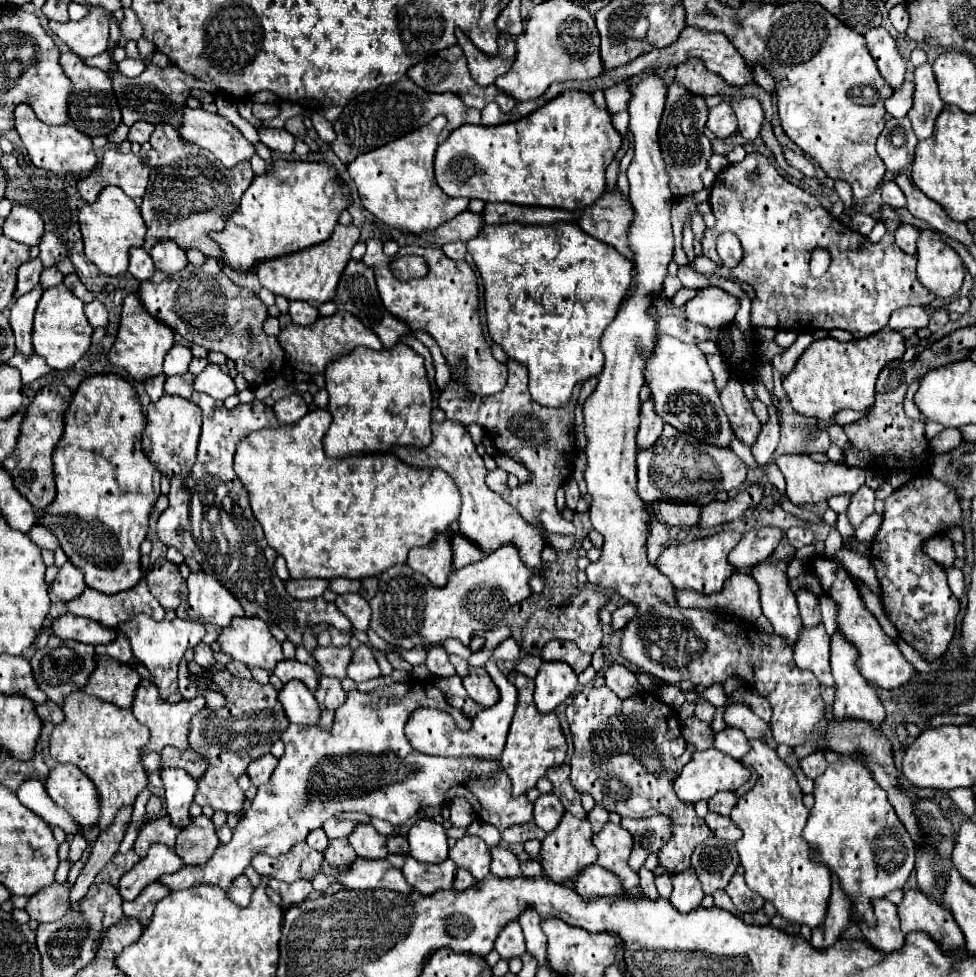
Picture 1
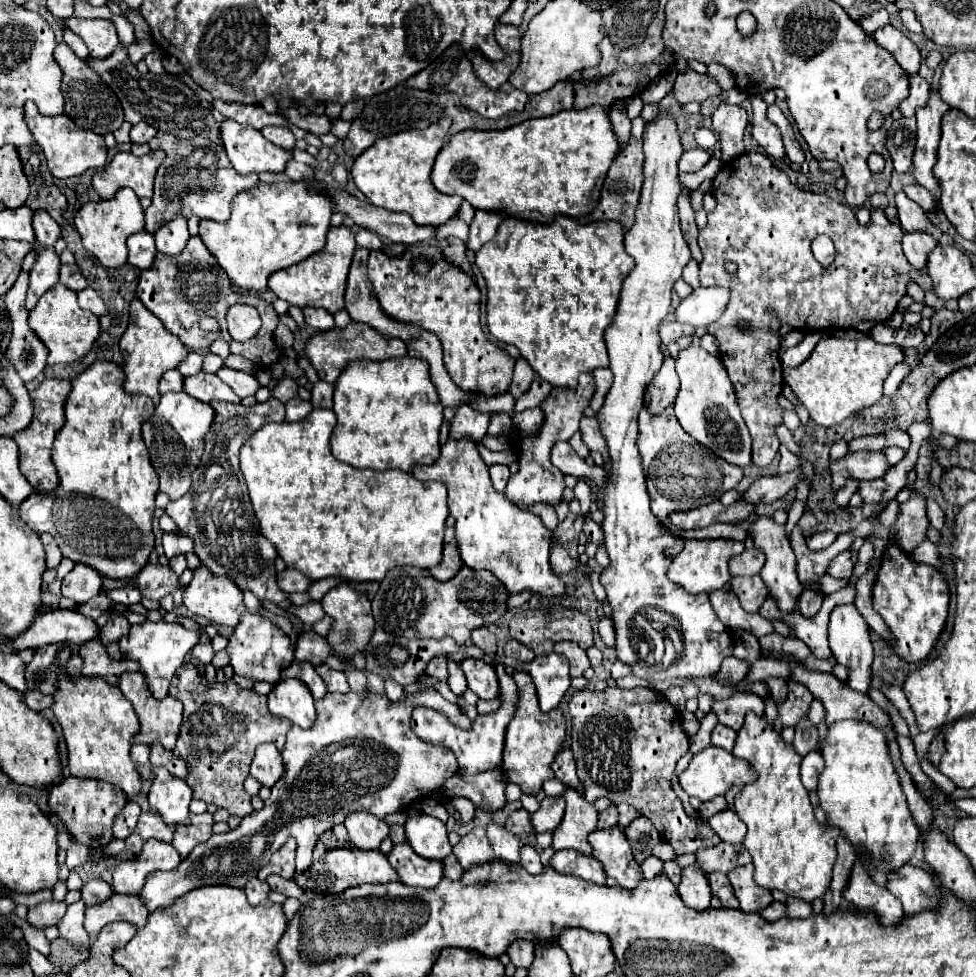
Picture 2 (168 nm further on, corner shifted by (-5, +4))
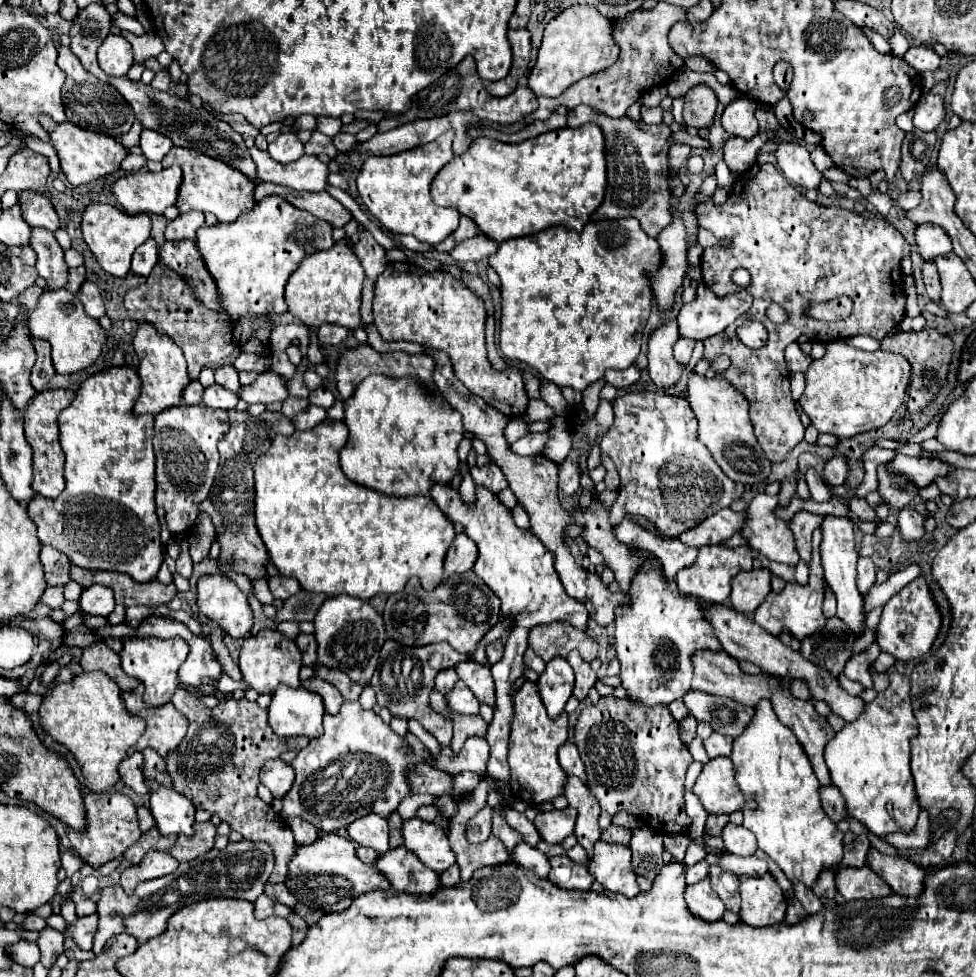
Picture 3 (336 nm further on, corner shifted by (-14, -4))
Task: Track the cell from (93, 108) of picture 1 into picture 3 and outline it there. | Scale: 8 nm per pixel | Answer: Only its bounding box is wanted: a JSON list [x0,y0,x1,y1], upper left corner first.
[58,47,134,139]

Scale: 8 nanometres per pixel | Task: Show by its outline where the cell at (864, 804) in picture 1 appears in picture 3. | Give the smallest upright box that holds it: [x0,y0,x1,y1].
[826,671,918,837]

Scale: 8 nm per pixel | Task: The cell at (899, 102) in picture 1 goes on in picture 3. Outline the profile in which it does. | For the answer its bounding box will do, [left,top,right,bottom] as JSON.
[914,93,944,131]

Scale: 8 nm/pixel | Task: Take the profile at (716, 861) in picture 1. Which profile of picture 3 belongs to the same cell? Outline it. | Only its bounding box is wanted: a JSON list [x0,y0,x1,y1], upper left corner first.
[718,855,768,877]

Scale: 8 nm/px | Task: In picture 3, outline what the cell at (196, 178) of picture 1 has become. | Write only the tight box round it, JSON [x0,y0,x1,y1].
[162,147,256,223]

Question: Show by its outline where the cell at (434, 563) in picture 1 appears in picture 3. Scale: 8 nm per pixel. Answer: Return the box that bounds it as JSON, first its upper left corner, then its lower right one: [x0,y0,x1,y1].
[444,533,478,577]

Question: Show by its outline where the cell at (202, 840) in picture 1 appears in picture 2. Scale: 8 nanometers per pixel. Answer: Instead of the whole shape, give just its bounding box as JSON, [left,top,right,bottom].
[173,813,213,857]

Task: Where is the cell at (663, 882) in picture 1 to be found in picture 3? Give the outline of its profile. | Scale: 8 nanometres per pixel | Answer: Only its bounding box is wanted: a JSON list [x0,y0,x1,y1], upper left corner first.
[686,861,710,885]

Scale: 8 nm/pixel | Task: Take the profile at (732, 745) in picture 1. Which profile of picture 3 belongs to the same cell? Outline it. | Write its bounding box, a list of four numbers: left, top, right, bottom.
[704,733,732,759]

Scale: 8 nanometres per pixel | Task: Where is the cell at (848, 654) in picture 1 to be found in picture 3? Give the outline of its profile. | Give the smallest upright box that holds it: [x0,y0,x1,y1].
[820,515,864,637]

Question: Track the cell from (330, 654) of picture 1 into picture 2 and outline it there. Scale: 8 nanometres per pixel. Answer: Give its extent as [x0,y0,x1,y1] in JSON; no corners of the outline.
[295,631,333,667]

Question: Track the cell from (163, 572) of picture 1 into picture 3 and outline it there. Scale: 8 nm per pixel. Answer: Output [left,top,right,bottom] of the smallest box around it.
[70,565,176,607]

